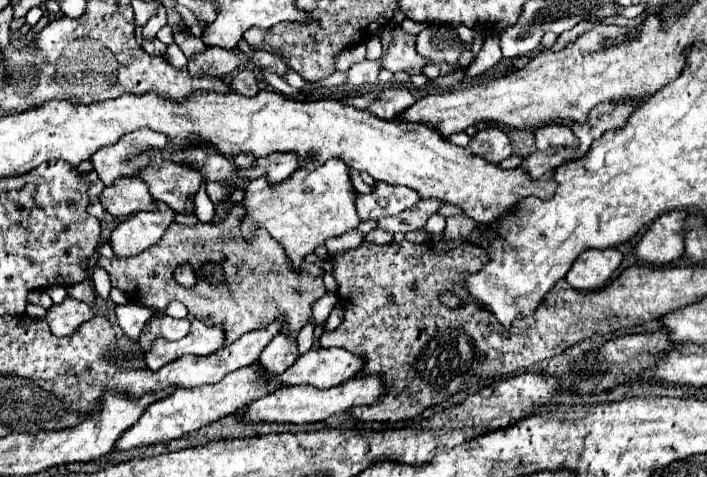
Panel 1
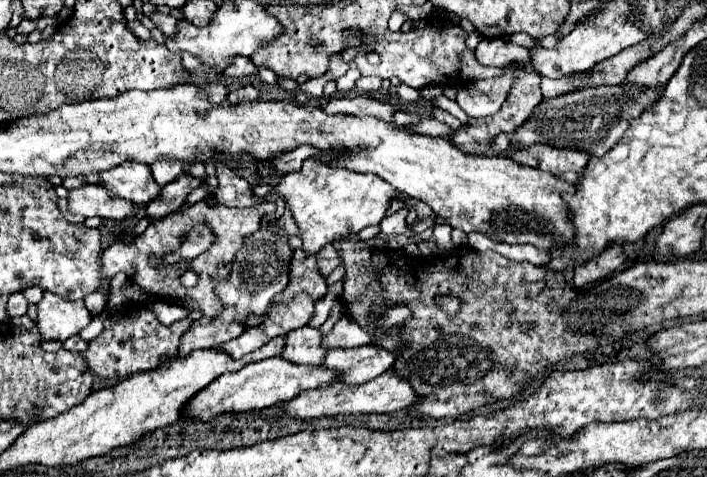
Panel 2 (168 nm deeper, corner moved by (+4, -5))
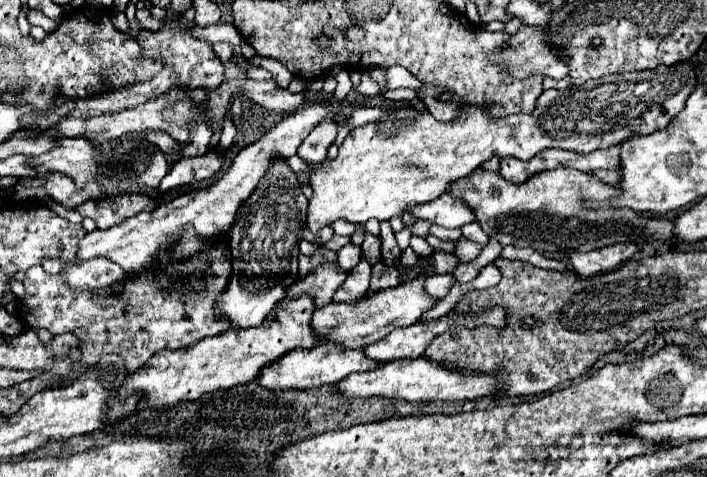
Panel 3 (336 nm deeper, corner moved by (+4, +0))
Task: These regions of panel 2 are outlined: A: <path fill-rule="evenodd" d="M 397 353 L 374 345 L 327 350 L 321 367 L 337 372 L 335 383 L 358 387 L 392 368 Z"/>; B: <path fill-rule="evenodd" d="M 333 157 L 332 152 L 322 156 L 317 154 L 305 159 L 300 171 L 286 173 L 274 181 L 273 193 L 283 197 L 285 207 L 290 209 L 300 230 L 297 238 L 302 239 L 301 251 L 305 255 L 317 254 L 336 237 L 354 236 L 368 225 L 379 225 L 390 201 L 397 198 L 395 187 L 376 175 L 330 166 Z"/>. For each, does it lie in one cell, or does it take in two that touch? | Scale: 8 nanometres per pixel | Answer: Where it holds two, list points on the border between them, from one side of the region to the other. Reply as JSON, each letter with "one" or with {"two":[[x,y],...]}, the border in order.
{"A":"one","B":"one"}

